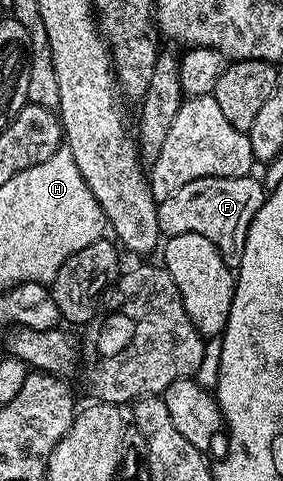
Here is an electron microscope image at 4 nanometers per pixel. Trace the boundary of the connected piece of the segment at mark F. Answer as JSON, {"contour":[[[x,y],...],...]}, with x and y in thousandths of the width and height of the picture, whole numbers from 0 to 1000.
{"contour":[[[890,362],[841,370],[760,366],[657,378],[643,395],[601,403],[601,412],[551,426],[569,484],[594,495],[636,486],[707,486],[767,514],[806,557],[845,559],[883,462],[898,462],[898,445],[912,445],[933,426],[940,405],[936,385],[898,368]]]}

